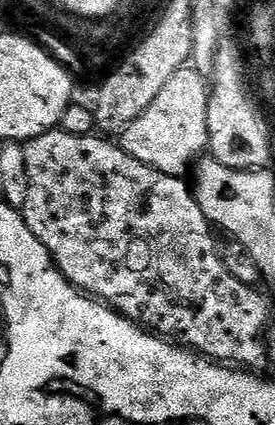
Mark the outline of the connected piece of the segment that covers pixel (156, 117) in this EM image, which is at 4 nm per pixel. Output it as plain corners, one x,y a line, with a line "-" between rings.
195,68
177,70
172,76
172,80
168,80
168,84
164,84
160,96
156,96
156,100
152,100
152,104
148,104
148,108
144,108
141,116
132,120
132,124
128,124
128,128
122,131
120,135
122,149
127,150
136,160
140,160
160,172
175,176
185,175
185,170
189,171
195,165
196,160
201,159
207,153
210,145
208,106
212,90
209,85
206,87
206,82
208,82
207,75
200,73

